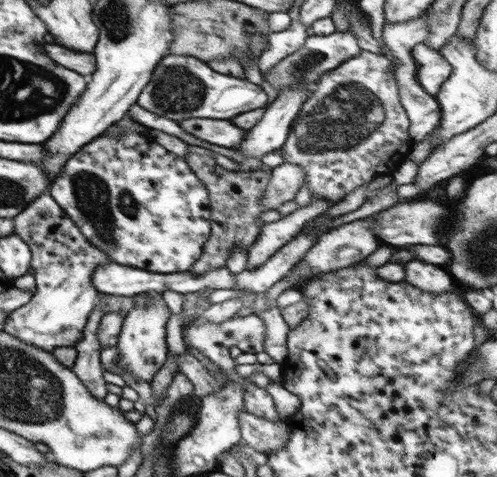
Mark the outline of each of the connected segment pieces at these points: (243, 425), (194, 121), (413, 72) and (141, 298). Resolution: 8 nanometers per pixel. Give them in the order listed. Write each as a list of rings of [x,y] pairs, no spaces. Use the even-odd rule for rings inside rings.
[[[245,409],[239,413],[238,423],[240,423],[242,443],[265,455],[287,445],[291,427],[286,424],[286,421],[270,422],[249,414]]]
[[[190,117],[179,120],[178,124],[196,138],[224,148],[237,147],[247,135],[247,130],[238,128],[230,119]]]
[[[428,10],[420,17],[404,23],[385,23],[381,36],[381,54],[391,60],[395,70],[401,105],[409,118],[410,138],[414,143],[426,138],[440,124],[441,110],[435,96],[426,92],[417,79],[417,64],[411,54],[411,49],[429,35]]]
[[[148,292],[135,295],[135,307],[123,318],[123,325],[119,334],[117,342],[118,351],[118,365],[122,369],[126,369],[128,373],[132,373],[134,377],[151,383],[155,375],[160,371],[160,368],[164,366],[167,356],[167,340],[166,340],[166,325],[171,315],[170,309],[166,306],[162,295],[156,292]]]

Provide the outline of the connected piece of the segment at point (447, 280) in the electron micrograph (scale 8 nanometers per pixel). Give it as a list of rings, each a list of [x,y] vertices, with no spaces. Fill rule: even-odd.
[[[412,259],[404,264],[404,281],[420,290],[444,294],[453,290],[456,281],[452,280],[446,269],[439,266],[432,266],[428,262]]]

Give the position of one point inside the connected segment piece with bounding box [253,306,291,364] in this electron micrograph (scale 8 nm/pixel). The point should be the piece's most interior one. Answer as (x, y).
(275, 344)

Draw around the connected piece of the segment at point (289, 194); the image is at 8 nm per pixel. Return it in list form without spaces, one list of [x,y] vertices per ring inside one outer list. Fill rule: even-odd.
[[[283,163],[271,171],[269,183],[261,204],[266,208],[277,209],[288,200],[294,200],[296,193],[303,186],[303,168],[299,164]]]

